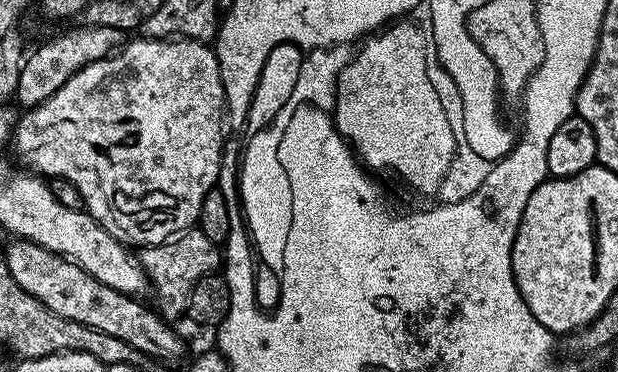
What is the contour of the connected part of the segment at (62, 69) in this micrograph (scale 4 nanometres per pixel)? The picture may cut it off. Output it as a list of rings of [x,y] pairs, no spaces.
[[[83,24],[81,28],[70,29],[52,41],[44,42],[31,57],[29,54],[28,60],[23,64],[18,76],[16,90],[16,101],[19,101],[22,107],[33,107],[44,103],[44,99],[48,99],[56,91],[60,91],[60,87],[64,87],[64,83],[68,83],[68,79],[76,71],[109,57],[123,44],[124,33],[121,29],[87,24]]]

